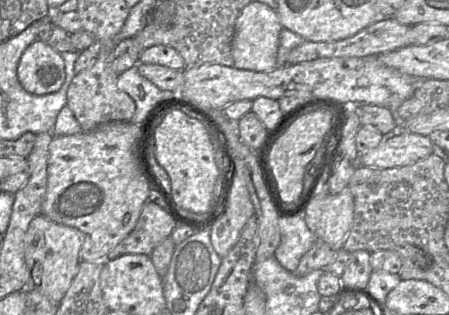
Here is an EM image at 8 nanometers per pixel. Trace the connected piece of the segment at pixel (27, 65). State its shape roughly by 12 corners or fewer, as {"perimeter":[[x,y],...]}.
{"perimeter":[[37,39],[20,59],[18,79],[34,95],[66,79],[61,53]]}

